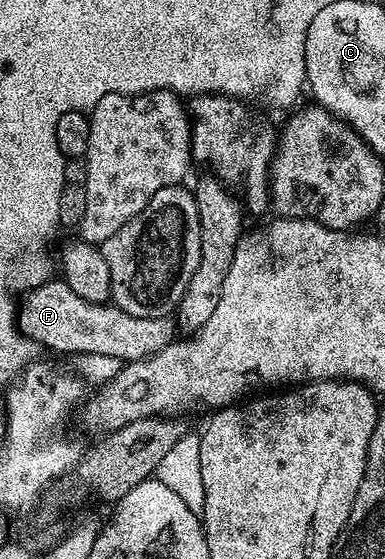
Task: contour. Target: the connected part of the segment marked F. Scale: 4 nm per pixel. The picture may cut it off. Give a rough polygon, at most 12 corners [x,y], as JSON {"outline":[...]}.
{"outline":[[61,279],[16,317],[54,353],[144,361],[171,344],[169,316],[80,299]]}

